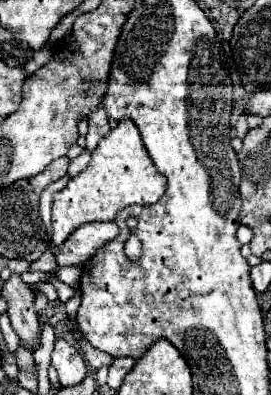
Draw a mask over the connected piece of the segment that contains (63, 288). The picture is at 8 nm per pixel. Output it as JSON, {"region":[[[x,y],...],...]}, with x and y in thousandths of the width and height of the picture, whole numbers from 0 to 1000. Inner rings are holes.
{"region":[[[199,701],[185,716],[207,727],[207,737],[214,737],[214,757],[221,757],[229,767],[244,767],[244,762],[251,762],[251,757],[266,757],[273,747],[288,747],[288,737],[280,737],[280,732],[266,732],[258,722],[229,716],[229,711],[221,711],[221,706],[207,706],[207,701]]]}

